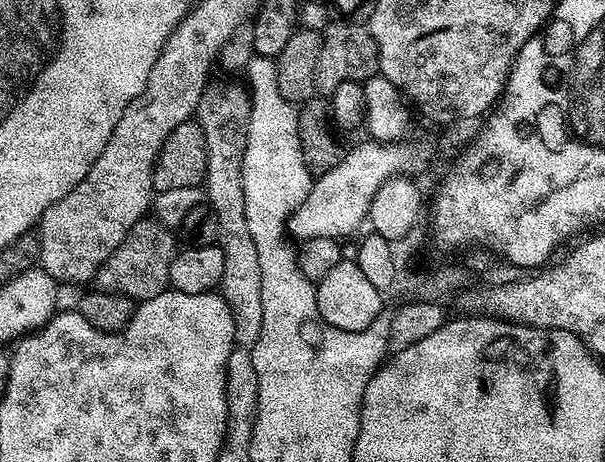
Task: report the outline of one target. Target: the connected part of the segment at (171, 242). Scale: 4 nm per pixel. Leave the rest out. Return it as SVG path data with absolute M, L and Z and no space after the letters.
M145 218L134 222L130 234L106 258L100 271L96 273L95 283L105 292L126 294L137 302L149 300L158 294L169 291L170 266L178 251L177 233L156 218Z

